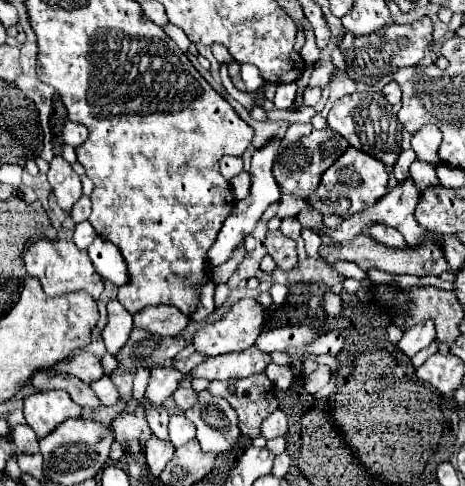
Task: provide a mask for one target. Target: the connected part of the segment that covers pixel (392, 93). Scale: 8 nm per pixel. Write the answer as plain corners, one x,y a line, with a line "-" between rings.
388,82
388,84
382,88
382,94
386,96
386,100
388,100
390,104
398,104
400,98
402,98
402,90
400,90
400,86
398,86
396,82

